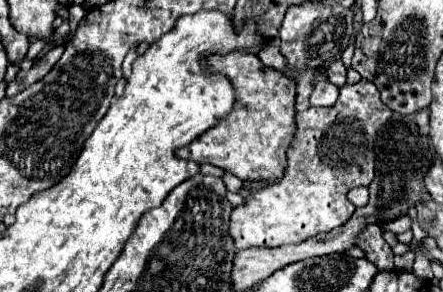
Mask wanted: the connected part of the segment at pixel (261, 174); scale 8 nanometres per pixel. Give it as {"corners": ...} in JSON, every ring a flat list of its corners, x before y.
{"corners":[[234,51,228,55,214,55,206,61,206,65,212,71,224,73,232,83,238,87,236,95,236,109,230,113,228,119,224,119,222,127,214,127,208,133,202,133,192,145,178,149,176,155,182,159,192,159,196,163,212,163,216,167,222,167,224,171,240,177,242,181,280,181,284,177,288,157,286,151,292,147,294,133,296,133,296,81,286,77,284,73,266,67,256,53,250,51]]}

